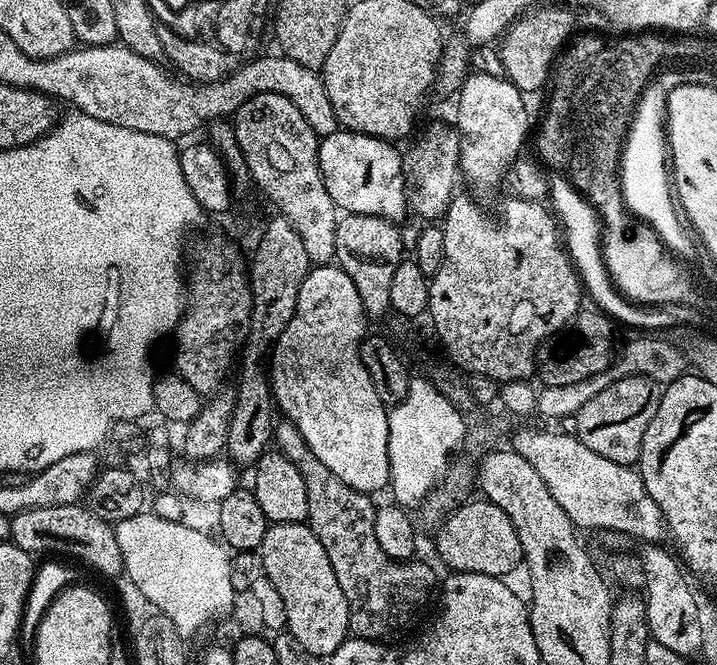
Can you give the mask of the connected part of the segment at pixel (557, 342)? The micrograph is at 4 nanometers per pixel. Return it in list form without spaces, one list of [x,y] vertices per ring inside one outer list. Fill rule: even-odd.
[[[588,306],[577,312],[563,334],[541,344],[536,354],[539,383],[543,386],[570,386],[603,372],[614,359],[616,331],[618,328],[612,317],[595,307]]]

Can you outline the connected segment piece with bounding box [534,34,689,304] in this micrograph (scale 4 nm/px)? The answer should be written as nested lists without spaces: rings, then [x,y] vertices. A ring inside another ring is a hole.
[[[640,34],[612,39],[616,40],[588,36],[581,44],[569,43],[561,51],[550,80],[552,93],[548,96],[548,109],[540,120],[540,129],[537,132],[535,129],[534,132],[536,152],[540,155],[538,160],[549,173],[570,181],[600,215],[604,261],[617,288],[637,304],[679,304],[689,299],[689,277],[676,257],[665,248],[660,235],[653,228],[634,219],[628,211],[628,203],[624,201],[624,191],[620,185],[620,161],[624,154],[628,128],[644,88],[654,77],[648,73],[648,68],[640,72],[640,64],[648,60],[648,52],[640,52],[640,48],[648,48],[648,40],[642,39]]]

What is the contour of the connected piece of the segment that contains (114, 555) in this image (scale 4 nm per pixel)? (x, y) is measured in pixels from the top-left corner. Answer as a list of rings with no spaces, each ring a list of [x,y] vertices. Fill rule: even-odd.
[[[83,503],[22,510],[11,517],[11,522],[11,543],[17,544],[30,554],[48,552],[44,554],[55,554],[69,561],[81,560],[86,567],[93,568],[94,571],[101,572],[104,576],[117,575],[119,577],[124,571],[122,550],[118,550],[115,527]],[[64,556],[69,556],[69,558]]]

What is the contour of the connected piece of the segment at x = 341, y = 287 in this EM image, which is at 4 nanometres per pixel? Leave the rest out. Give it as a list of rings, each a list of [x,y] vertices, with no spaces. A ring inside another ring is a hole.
[[[335,263],[313,267],[302,282],[302,290],[298,290],[298,306],[294,310],[294,318],[290,318],[290,326],[286,326],[286,330],[282,330],[282,334],[277,338],[274,347],[271,349],[270,383],[275,407],[279,411],[280,408],[284,411],[281,412],[283,419],[288,420],[294,426],[298,426],[298,434],[302,434],[302,438],[306,438],[306,446],[310,446],[310,450],[314,450],[314,455],[333,474],[338,474],[338,478],[342,478],[342,482],[346,482],[346,486],[354,486],[354,490],[359,492],[377,494],[376,492],[382,491],[383,488],[385,491],[392,479],[390,462],[388,461],[388,408],[378,398],[378,390],[374,390],[374,382],[370,382],[370,374],[360,357],[360,344],[366,335],[364,323],[366,323],[366,317],[362,306],[362,298],[358,298],[358,290],[355,288],[354,282],[350,282],[350,274],[343,272]]]

